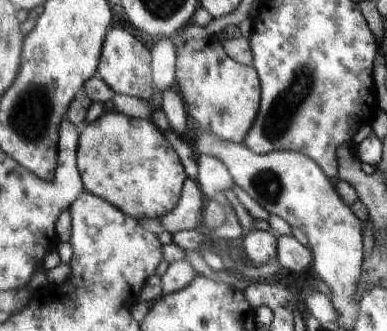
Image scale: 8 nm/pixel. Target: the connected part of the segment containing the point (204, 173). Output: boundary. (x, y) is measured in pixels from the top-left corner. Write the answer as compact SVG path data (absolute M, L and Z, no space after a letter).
M206 155L196 158L199 173L196 178L200 185L205 201L212 201L215 194L234 186L229 170L221 160Z

